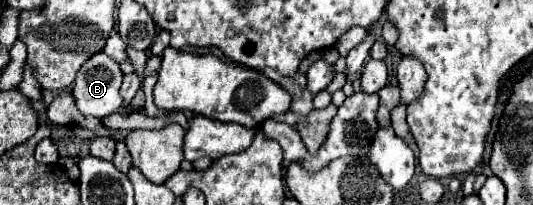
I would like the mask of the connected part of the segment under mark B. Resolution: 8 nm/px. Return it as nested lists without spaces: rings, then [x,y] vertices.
[[[104,52],[94,54],[76,74],[72,96],[78,112],[86,118],[104,118],[122,106],[118,88],[122,84],[120,66]]]

